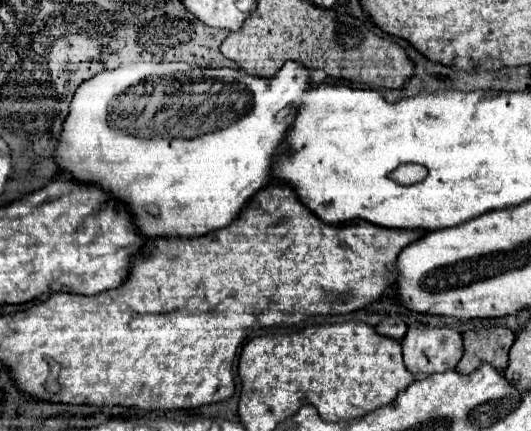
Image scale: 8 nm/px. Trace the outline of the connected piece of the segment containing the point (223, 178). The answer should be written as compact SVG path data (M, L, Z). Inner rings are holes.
M288 60L282 70L274 78L258 78L244 74L242 68L194 68L198 70L198 78L214 78L214 82L234 82L234 110L242 110L242 118L234 118L230 126L222 126L222 130L210 130L210 134L202 134L202 130L186 130L186 140L146 140L136 138L132 134L112 130L108 124L108 106L120 94L138 86L138 82L146 82L146 78L154 78L154 74L162 74L162 64L144 64L140 70L138 64L122 66L118 70L100 72L98 76L84 82L70 104L68 118L64 122L64 130L58 142L58 164L62 170L68 170L72 178L80 182L98 184L104 190L110 190L114 198L126 202L132 216L136 218L138 230L142 234L154 236L194 236L206 234L218 228L228 226L242 212L242 206L272 180L272 164L278 158L278 148L286 142L288 132L294 124L296 110L310 90L310 68Z

